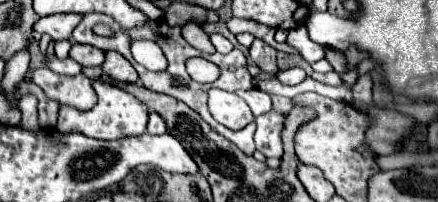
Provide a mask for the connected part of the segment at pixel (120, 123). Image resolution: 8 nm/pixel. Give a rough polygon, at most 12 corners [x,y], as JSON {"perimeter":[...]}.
{"perimeter":[[94,82],[92,110],[60,106],[58,132],[120,140],[146,132],[148,108]]}

